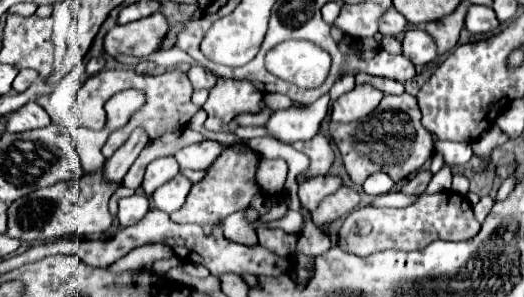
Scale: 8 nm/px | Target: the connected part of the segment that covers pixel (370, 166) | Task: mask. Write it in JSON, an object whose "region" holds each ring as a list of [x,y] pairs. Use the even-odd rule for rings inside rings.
{"region":[[[407,92],[401,96],[385,96],[367,118],[361,118],[357,122],[331,122],[329,132],[343,156],[343,164],[351,180],[359,186],[365,182],[367,176],[375,172],[385,172],[391,176],[393,182],[399,182],[417,172],[435,150],[431,134],[421,124],[417,100]]]}

